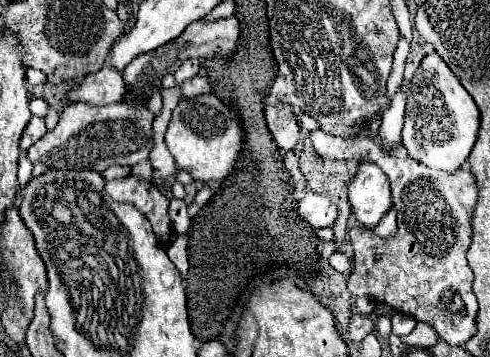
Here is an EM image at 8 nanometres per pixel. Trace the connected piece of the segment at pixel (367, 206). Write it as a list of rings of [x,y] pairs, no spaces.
[[[359,164],[355,176],[347,184],[347,194],[353,214],[367,228],[375,228],[391,208],[389,178],[377,164]]]

